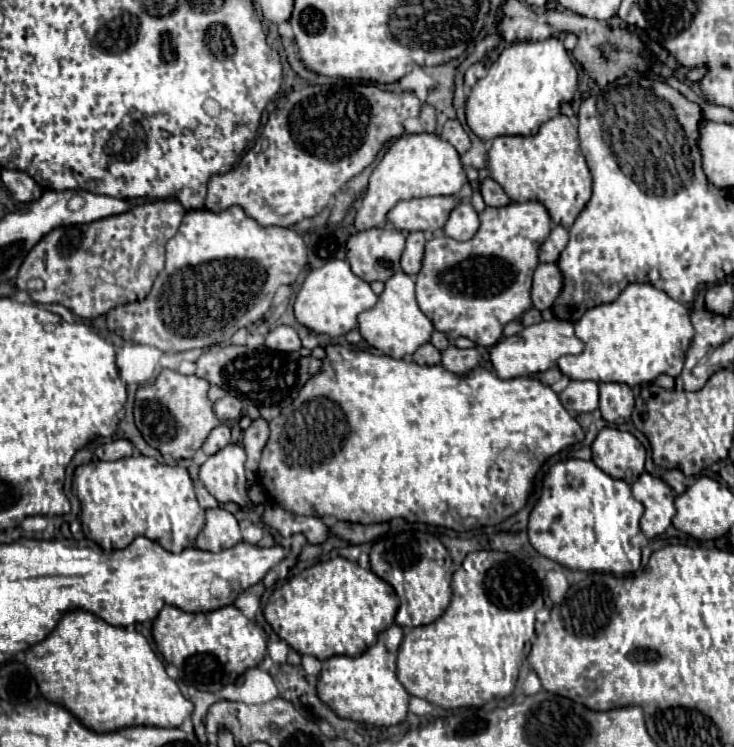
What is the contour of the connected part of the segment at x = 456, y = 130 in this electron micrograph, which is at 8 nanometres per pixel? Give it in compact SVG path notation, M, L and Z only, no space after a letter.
M448 120L444 124L440 136L446 142L450 142L458 150L458 154L464 154L470 148L470 138L468 138L468 134L464 132L464 128L462 128L462 124L458 120Z

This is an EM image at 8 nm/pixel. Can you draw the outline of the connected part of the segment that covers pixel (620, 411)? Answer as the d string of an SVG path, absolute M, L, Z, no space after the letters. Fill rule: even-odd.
M600 384L600 412L608 424L624 424L634 408L632 390L624 384Z

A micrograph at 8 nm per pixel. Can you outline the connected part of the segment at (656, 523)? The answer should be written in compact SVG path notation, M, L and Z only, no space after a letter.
M644 472L632 484L632 496L644 506L644 514L640 518L640 530L654 538L662 534L674 518L674 490L662 480L648 472Z

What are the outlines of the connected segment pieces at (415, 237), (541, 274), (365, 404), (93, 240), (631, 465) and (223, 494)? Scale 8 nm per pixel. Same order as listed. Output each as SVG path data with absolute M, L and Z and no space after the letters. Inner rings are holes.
M412 232L412 234L408 234L406 250L402 254L402 270L408 276L416 276L420 272L422 258L424 258L424 246L426 246L424 232Z
M540 264L534 272L534 284L532 284L532 302L538 310L552 308L554 300L562 292L562 272L558 264Z
M328 344L326 358L322 360L322 368L300 388L294 402L270 422L270 440L264 446L258 480L264 486L266 494L274 498L280 508L300 514L300 516L334 516L346 522L360 522L360 524L376 524L388 522L392 518L406 518L410 522L424 522L434 526L444 526L452 530L472 530L478 526L492 526L500 524L508 516L516 514L528 500L528 494L534 490L534 476L544 466L544 462L558 454L562 448L568 448L580 440L584 440L584 430L580 424L564 410L558 400L558 394L542 384L535 376L522 376L512 380L500 380L494 372L484 368L474 368L472 372L458 376L448 372L444 366L418 366L416 362L394 360L390 356L376 356L372 352L356 352L348 350L340 344Z
M156 200L90 224L56 228L24 258L16 286L40 304L62 304L82 320L106 314L110 308L144 300L164 268L164 246L178 232L184 208L178 200ZM28 280L44 280L42 290L30 290Z
M602 428L592 444L592 462L612 478L632 484L644 472L646 450L636 436L616 428Z
M228 444L216 454L208 456L208 460L200 466L198 478L220 504L236 502L240 506L252 508L246 490L244 462L246 462L244 448L238 444Z

